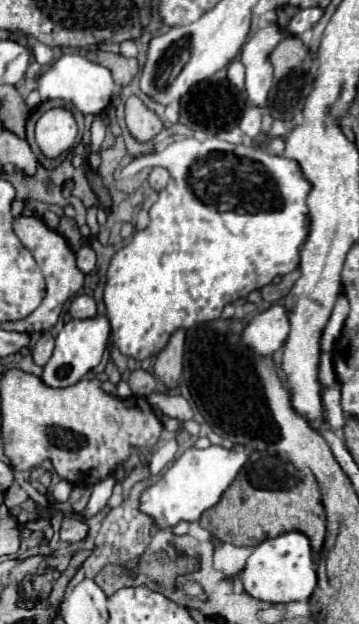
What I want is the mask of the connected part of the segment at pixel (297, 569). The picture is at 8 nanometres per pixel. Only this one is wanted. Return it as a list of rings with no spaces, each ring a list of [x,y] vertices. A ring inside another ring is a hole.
[[[292,531],[274,539],[266,539],[264,543],[256,545],[254,553],[248,557],[246,567],[238,577],[244,585],[244,591],[254,599],[266,603],[308,601],[316,587],[316,563],[312,559],[308,537],[304,533]]]

